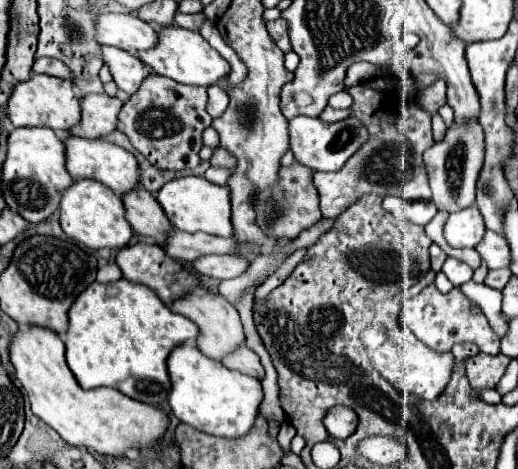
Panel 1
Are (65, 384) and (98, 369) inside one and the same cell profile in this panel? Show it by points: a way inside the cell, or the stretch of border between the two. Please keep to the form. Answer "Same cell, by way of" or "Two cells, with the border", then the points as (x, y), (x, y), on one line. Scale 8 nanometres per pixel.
Two cells, with the border (63, 336), (67, 364), (83, 390), (92, 390), (100, 387), (114, 388), (139, 402), (161, 406)

